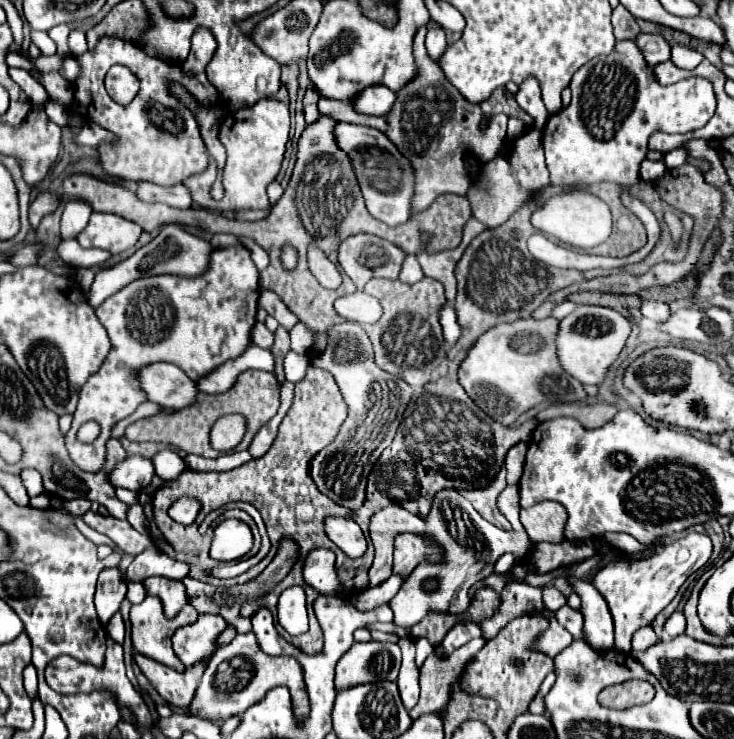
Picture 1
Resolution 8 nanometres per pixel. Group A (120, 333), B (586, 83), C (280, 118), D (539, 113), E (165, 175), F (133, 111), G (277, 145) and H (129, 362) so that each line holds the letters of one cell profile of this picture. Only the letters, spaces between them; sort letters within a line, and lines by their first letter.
A H
B
C G
D
E F

